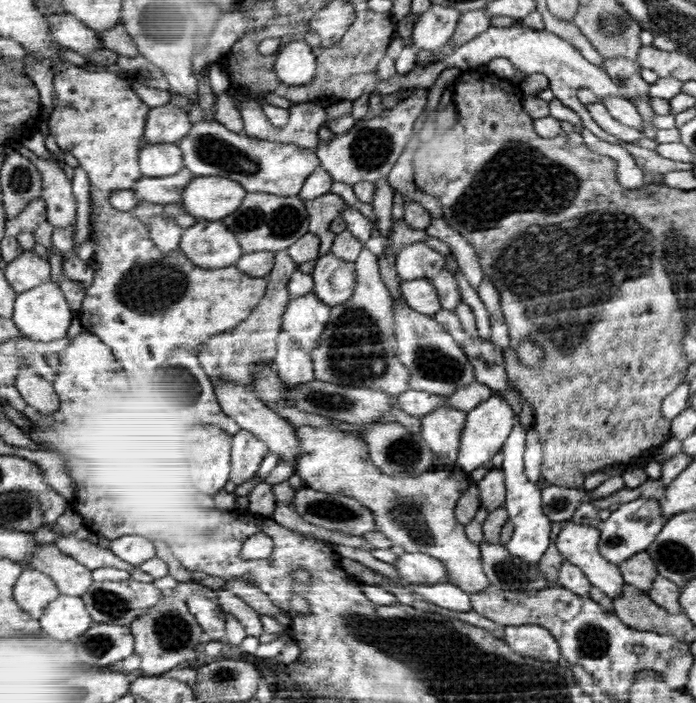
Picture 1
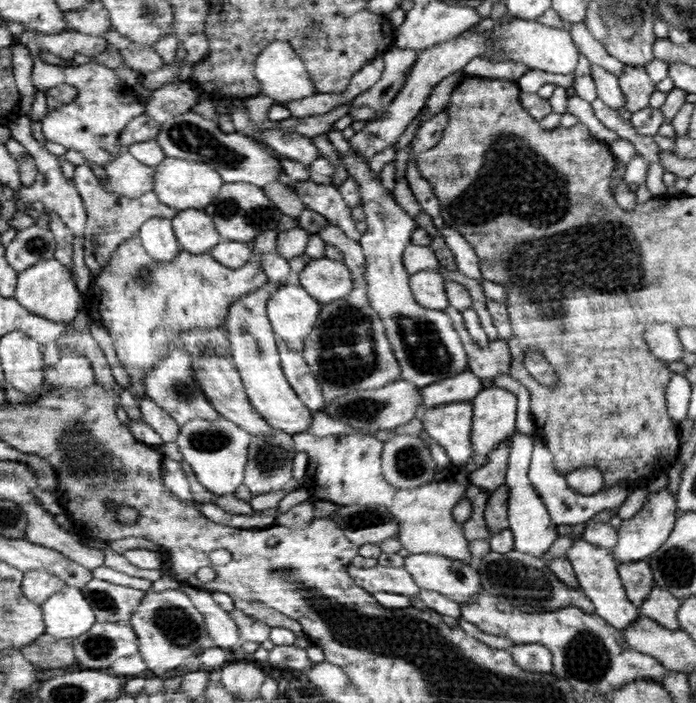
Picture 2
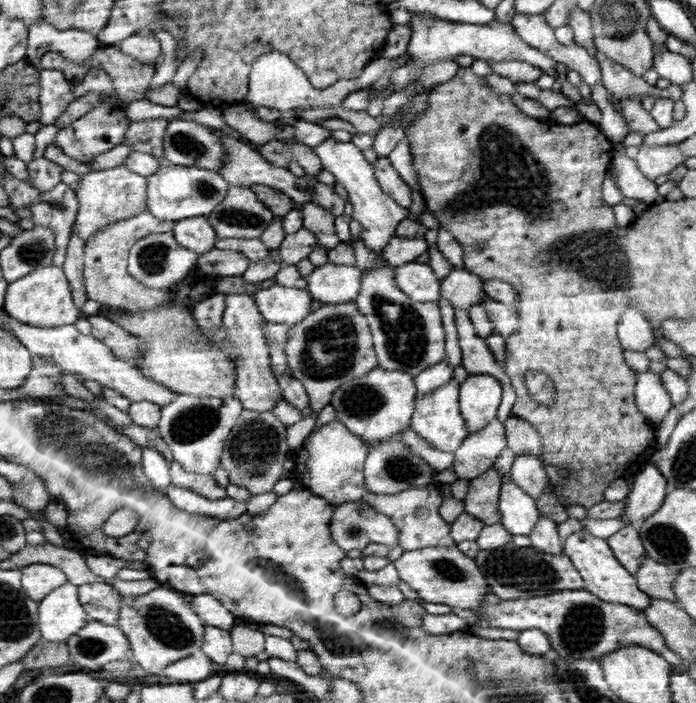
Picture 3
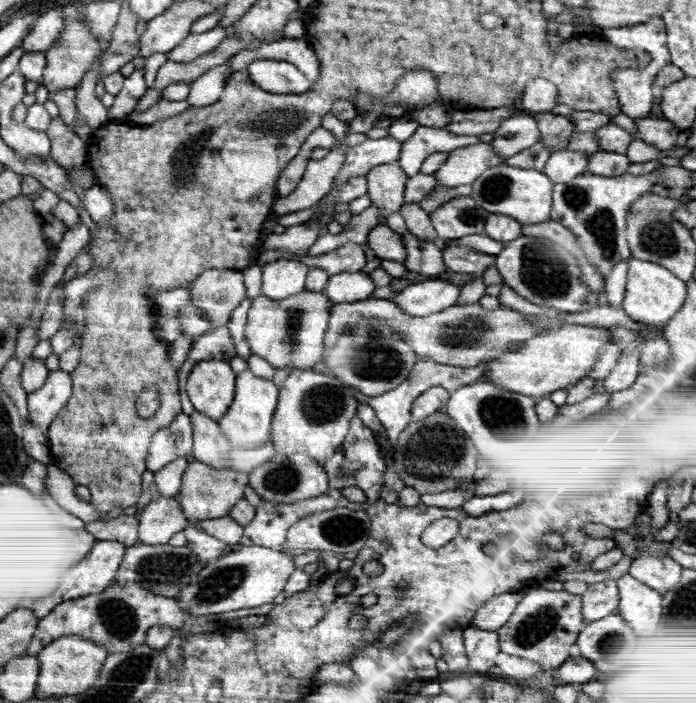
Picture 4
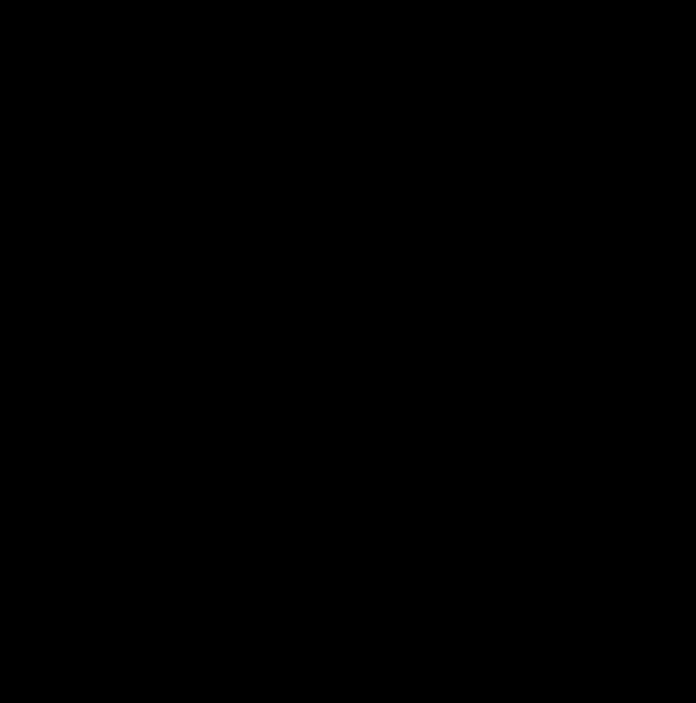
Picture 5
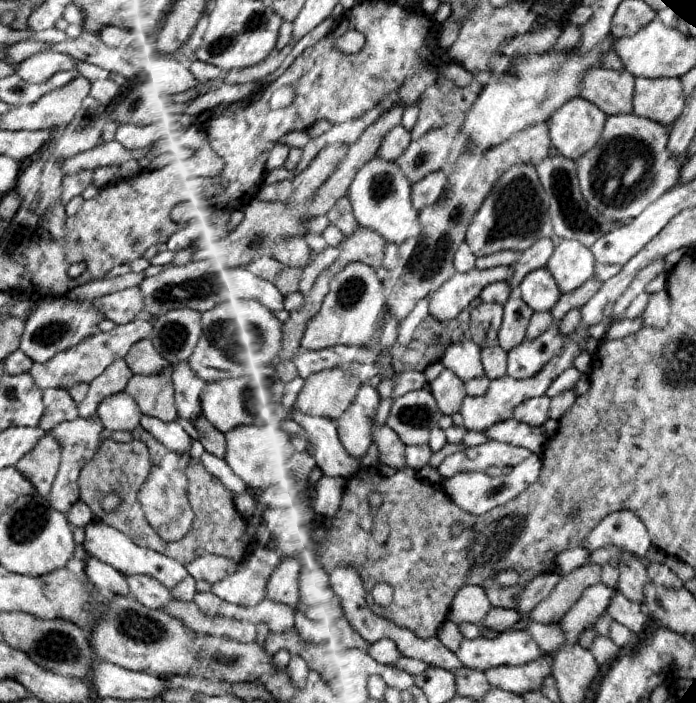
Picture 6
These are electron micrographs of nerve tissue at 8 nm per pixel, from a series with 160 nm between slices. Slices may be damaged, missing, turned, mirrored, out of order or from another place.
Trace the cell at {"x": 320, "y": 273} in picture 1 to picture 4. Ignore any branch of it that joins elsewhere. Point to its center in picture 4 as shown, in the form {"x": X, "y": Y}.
{"x": 347, "y": 287}

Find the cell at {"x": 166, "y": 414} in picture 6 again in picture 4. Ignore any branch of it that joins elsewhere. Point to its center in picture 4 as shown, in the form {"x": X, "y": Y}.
{"x": 206, "y": 493}

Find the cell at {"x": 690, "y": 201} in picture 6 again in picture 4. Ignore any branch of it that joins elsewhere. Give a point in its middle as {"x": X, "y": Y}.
{"x": 563, "y": 166}

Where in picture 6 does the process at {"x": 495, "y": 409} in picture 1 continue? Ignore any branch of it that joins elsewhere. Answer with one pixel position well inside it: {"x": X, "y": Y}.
{"x": 260, "y": 456}

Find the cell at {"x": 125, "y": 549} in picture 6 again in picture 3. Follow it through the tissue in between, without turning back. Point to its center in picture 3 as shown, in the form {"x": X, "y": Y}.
{"x": 652, "y": 401}

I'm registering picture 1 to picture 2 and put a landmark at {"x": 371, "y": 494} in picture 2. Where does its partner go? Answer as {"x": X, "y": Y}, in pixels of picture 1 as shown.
{"x": 365, "y": 491}

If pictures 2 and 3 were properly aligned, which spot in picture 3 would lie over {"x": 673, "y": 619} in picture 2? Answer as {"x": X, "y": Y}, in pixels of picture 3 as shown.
{"x": 673, "y": 594}

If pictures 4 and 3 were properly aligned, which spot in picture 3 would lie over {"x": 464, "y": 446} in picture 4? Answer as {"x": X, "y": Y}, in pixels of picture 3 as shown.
{"x": 229, "y": 447}

